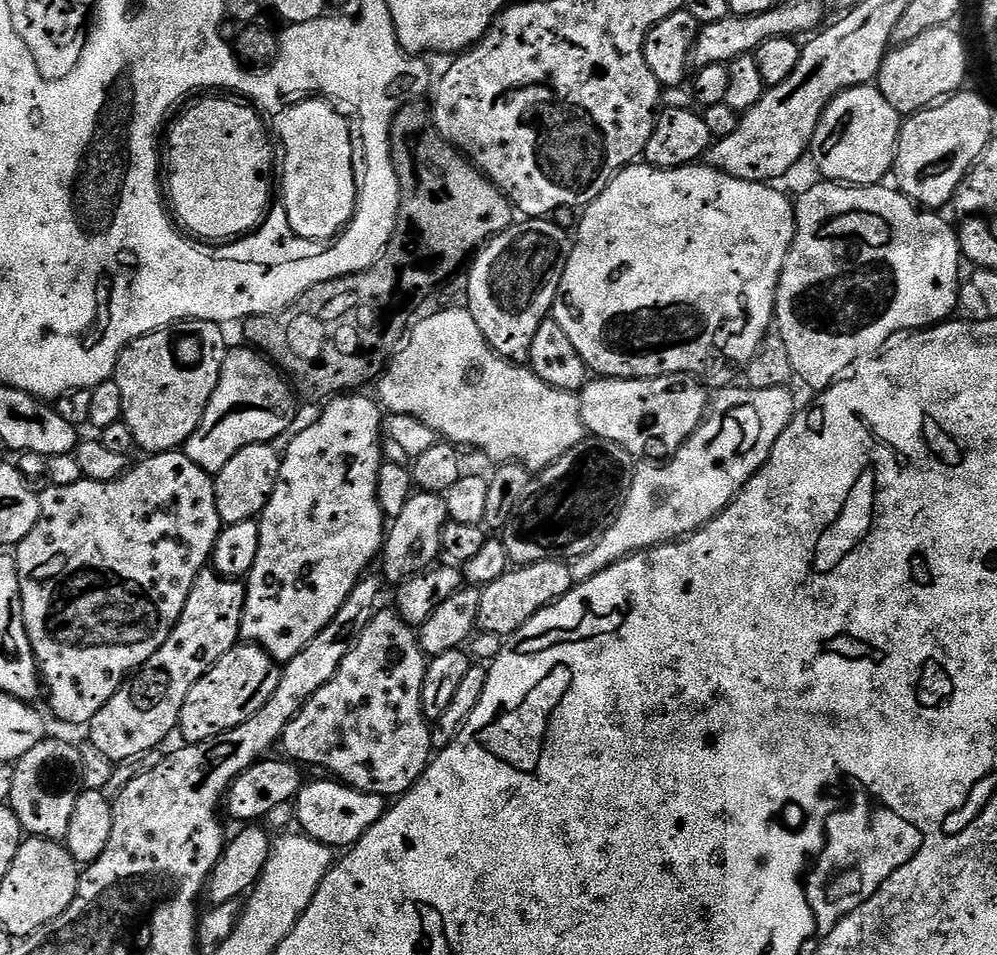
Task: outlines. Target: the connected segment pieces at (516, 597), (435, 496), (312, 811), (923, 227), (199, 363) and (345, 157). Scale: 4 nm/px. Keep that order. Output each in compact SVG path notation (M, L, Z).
M547 560L513 567L502 574L502 578L483 585L476 619L479 631L481 628L492 636L510 638L519 628L526 626L526 622L534 618L534 614L538 614L555 600L562 599L573 586L571 567L563 560Z
M418 492L407 500L401 514L393 519L388 535L385 537L382 553L384 572L382 571L382 574L389 585L398 586L410 577L427 571L428 568L435 565L442 554L442 532L448 520L448 507L445 497L439 493Z
M335 779L320 780L317 784L305 783L294 801L296 820L300 823L299 831L328 845L333 850L344 850L360 841L362 834L378 822L386 811L386 800L383 796L372 796L368 792L359 792L357 788L350 788Z
M835 182L819 183L814 185L800 201L798 199L795 201L796 241L792 244L787 264L780 276L774 317L775 331L782 338L782 342L786 342L786 351L790 353L793 373L799 379L801 376L810 387L816 388L815 390L823 390L829 384L836 383L838 378L843 377L851 369L848 367L855 360L863 361L879 353L893 338L930 328L934 324L942 324L949 319L955 313L952 311L955 310L956 303L960 300L960 264L962 265L960 237L957 229L953 225L951 228L935 211L925 210L913 204L903 192L884 190L879 186L849 186Z
M182 320L124 347L114 379L118 390L122 390L122 419L130 426L137 449L155 454L188 443L202 422L202 414L218 386L222 362L230 351L220 328L223 327L214 320Z
M316 100L306 110L280 117L280 142L288 167L282 206L292 220L294 234L306 234L312 240L339 236L356 213L354 133L347 119L328 102Z

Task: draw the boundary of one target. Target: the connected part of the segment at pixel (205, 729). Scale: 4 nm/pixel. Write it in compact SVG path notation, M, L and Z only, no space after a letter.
M247 642L237 643L236 647L222 654L222 658L218 658L215 666L202 678L198 678L194 686L190 686L190 694L186 694L186 702L182 702L178 725L179 735L184 735L183 739L189 744L201 744L218 734L226 734L242 726L250 718L254 718L254 714L258 714L262 706L266 706L266 702L270 702L270 698L280 685L281 671L281 665L265 648Z

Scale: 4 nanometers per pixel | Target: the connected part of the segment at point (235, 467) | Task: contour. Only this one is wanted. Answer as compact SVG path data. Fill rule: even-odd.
M275 443L242 446L242 450L238 450L238 454L234 454L234 458L230 458L230 462L226 462L226 466L215 473L216 501L221 525L256 520L264 513L274 494L280 473L282 456L278 448L276 452L276 447Z

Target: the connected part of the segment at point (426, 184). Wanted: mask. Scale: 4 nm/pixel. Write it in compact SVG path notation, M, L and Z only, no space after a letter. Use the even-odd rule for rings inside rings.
M412 112L402 120L392 130L392 161L403 177L404 187L400 217L392 240L378 262L364 272L305 288L295 304L281 311L252 314L243 321L244 336L248 339L245 341L263 352L287 377L291 387L301 397L304 395L305 401L327 402L341 394L363 389L360 387L372 379L373 383L387 369L398 345L405 339L412 312L423 305L420 303L439 284L446 283L460 267L463 269L473 253L514 223L512 201L467 156L441 140L429 117L427 120L422 113Z

